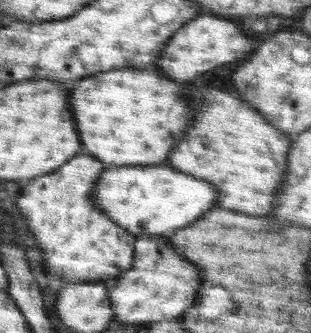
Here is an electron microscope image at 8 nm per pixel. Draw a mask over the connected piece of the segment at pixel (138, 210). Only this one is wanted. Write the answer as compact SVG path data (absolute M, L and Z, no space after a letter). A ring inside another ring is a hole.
M166 163L154 166L114 166L98 179L95 202L115 223L136 237L181 230L218 207L221 195L213 183L179 171Z

